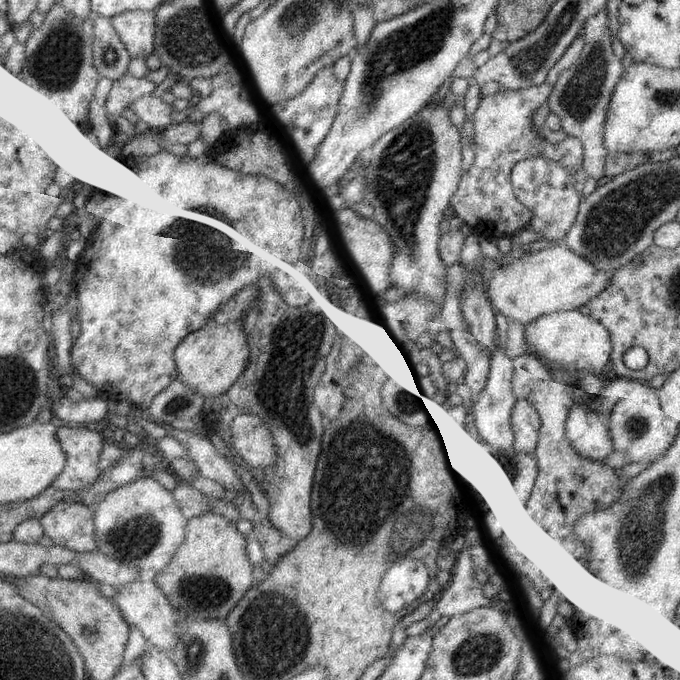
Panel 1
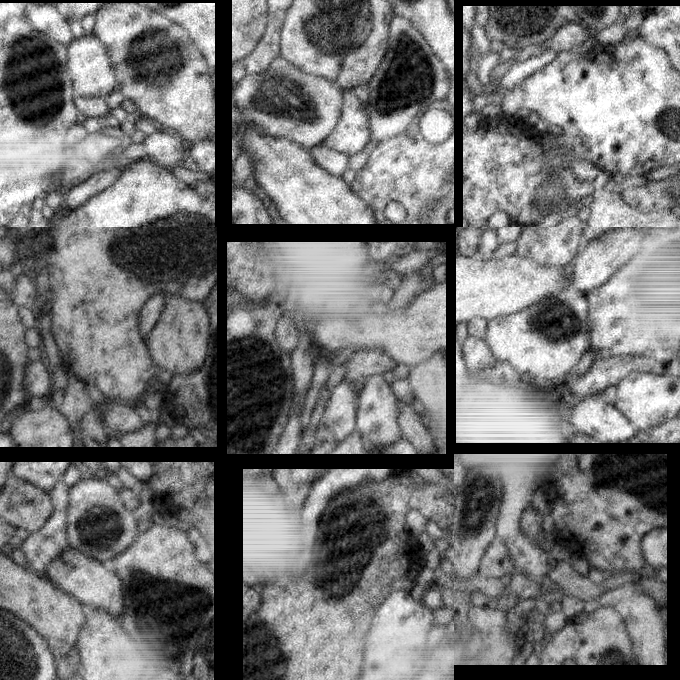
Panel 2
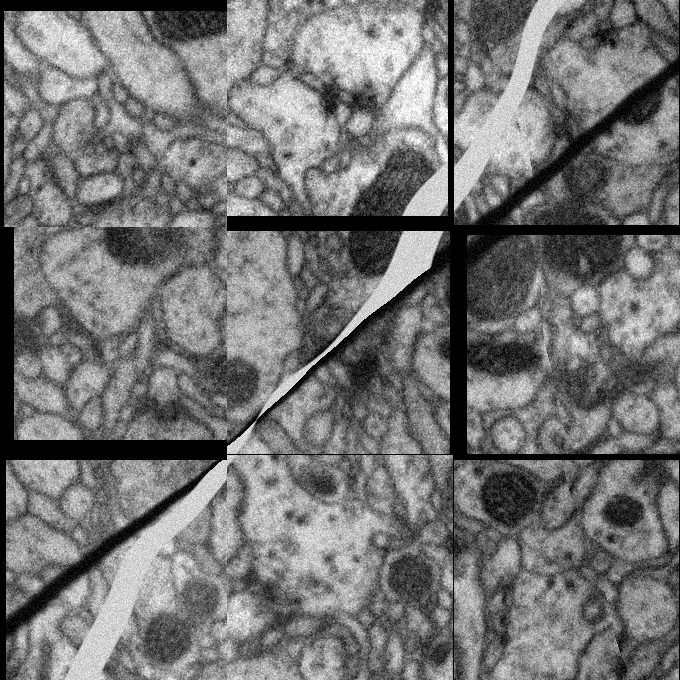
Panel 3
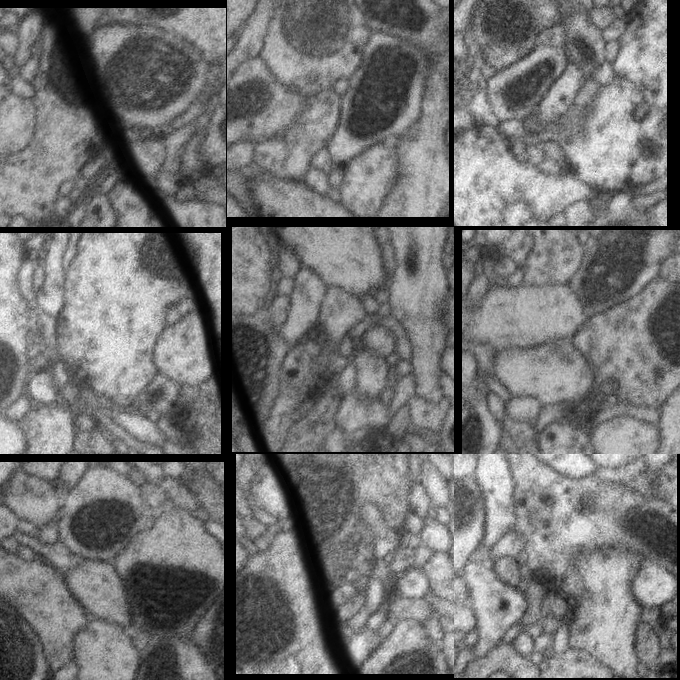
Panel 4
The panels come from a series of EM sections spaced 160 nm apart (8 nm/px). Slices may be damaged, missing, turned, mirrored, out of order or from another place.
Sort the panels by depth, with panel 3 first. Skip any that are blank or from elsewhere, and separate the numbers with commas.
3, 2, 4, 1

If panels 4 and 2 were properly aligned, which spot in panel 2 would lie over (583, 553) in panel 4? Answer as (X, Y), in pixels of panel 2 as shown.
(606, 514)

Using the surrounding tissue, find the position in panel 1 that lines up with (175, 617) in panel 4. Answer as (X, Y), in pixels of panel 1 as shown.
(199, 629)

